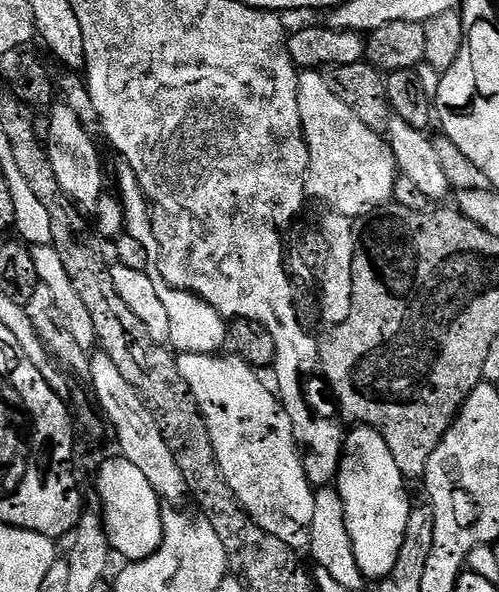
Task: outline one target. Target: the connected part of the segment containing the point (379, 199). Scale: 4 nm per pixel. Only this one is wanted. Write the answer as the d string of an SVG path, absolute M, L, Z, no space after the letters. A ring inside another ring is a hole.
M304 70L298 75L298 103L300 104L300 120L302 131L306 137L306 147L310 153L310 163L306 173L306 197L323 202L333 213L344 214L354 220L367 212L389 203L393 199L394 182L399 177L398 165L392 156L389 142L379 131L368 128L356 112L332 88L328 88L325 73L316 70Z

